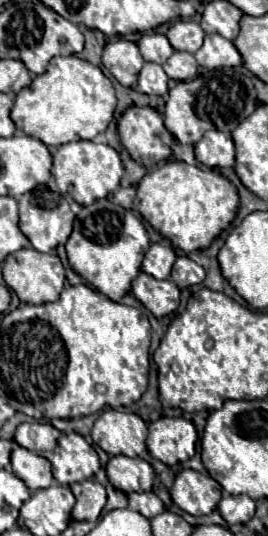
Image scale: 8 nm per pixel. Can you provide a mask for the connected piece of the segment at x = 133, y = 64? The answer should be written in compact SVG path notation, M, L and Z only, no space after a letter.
M117 40L117 42L105 44L103 66L117 78L121 86L135 86L143 64L145 60L139 54L139 48L135 42Z

